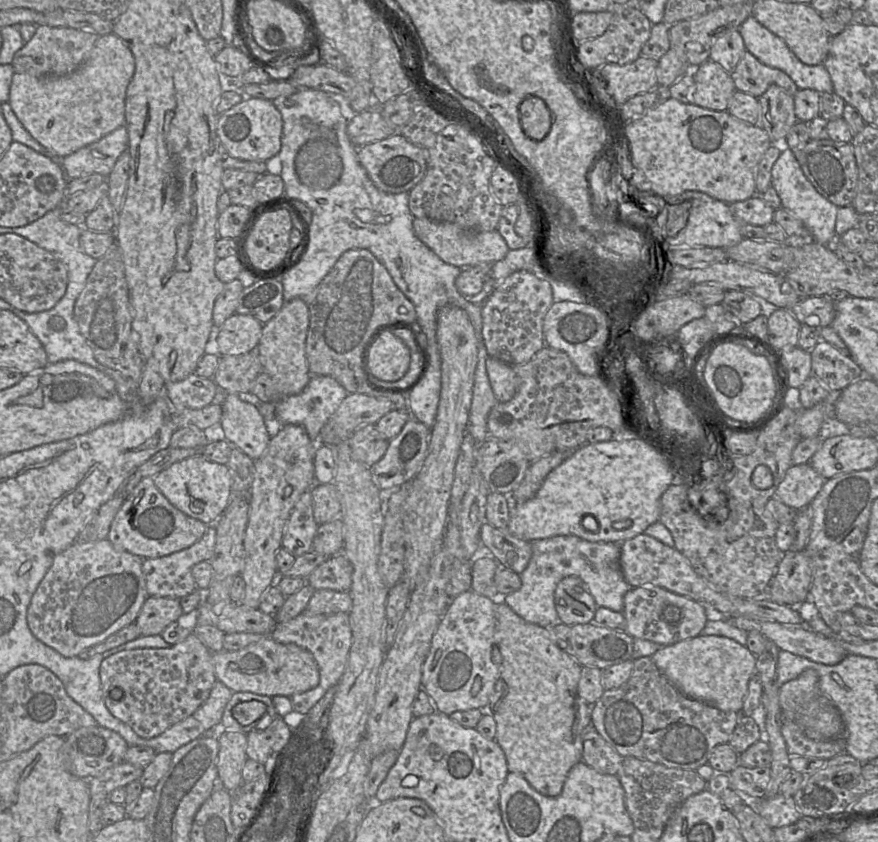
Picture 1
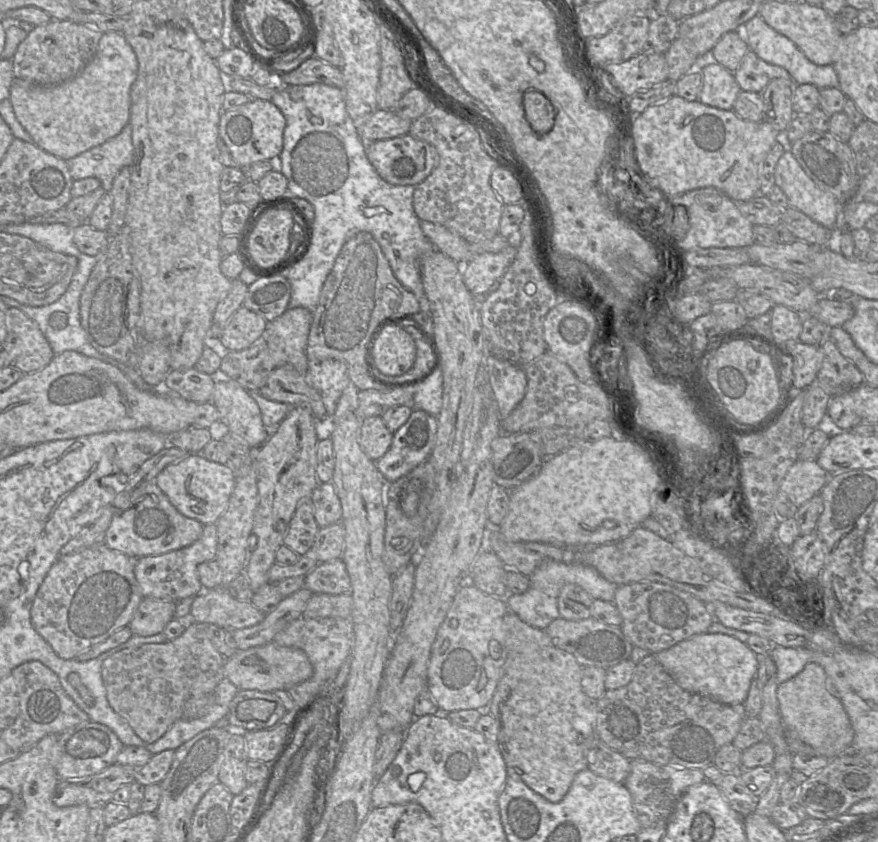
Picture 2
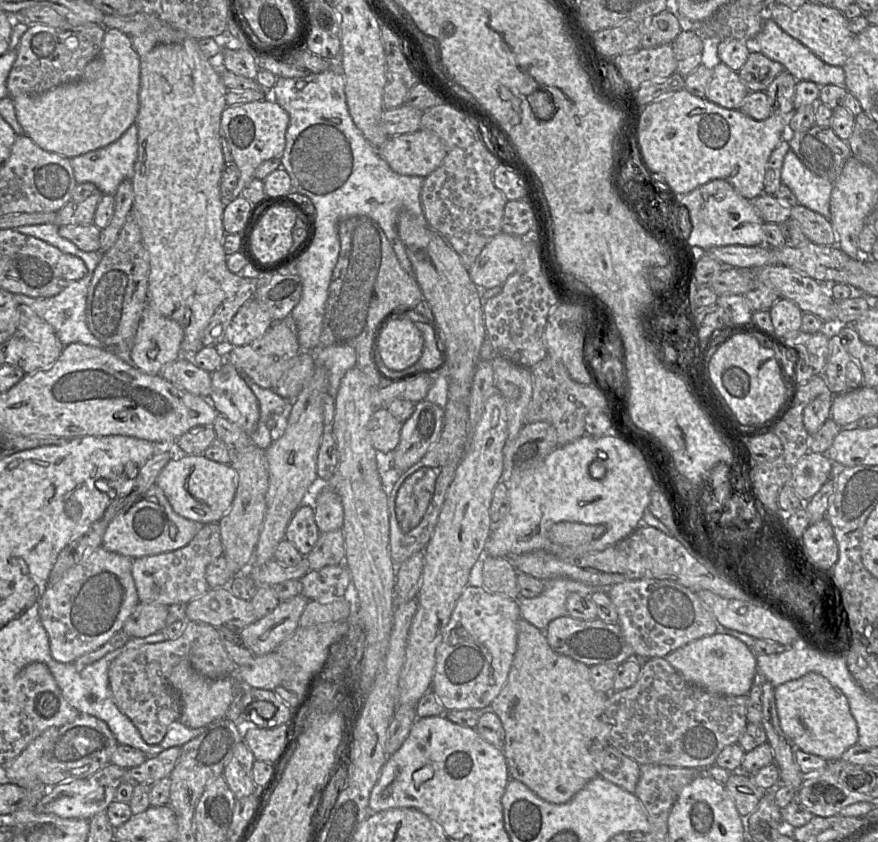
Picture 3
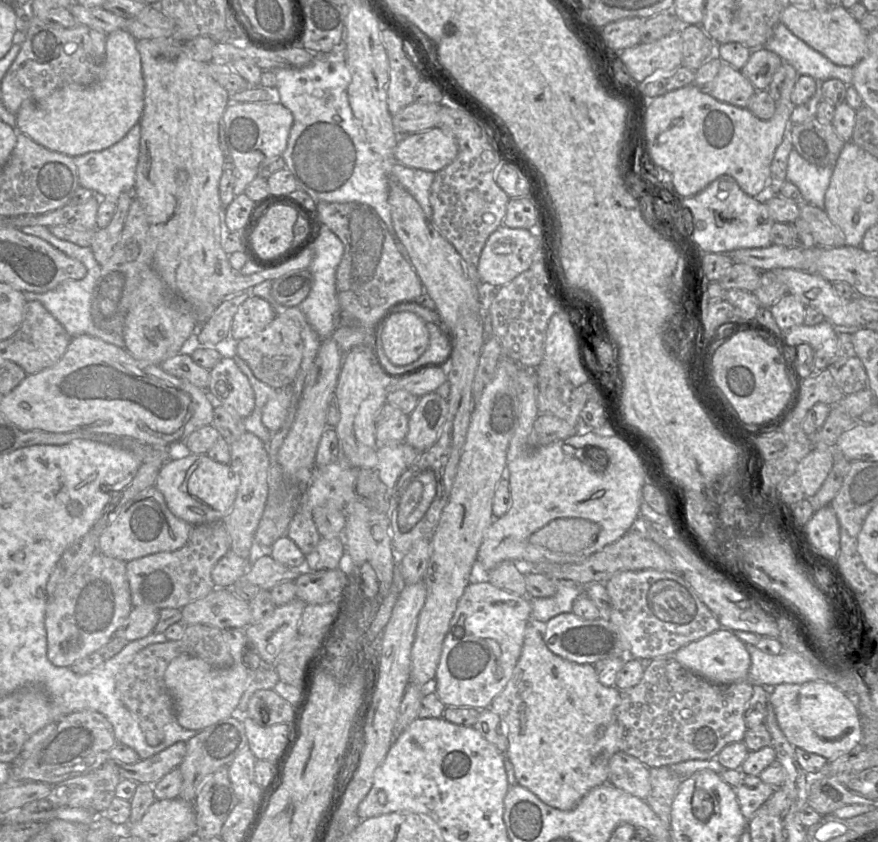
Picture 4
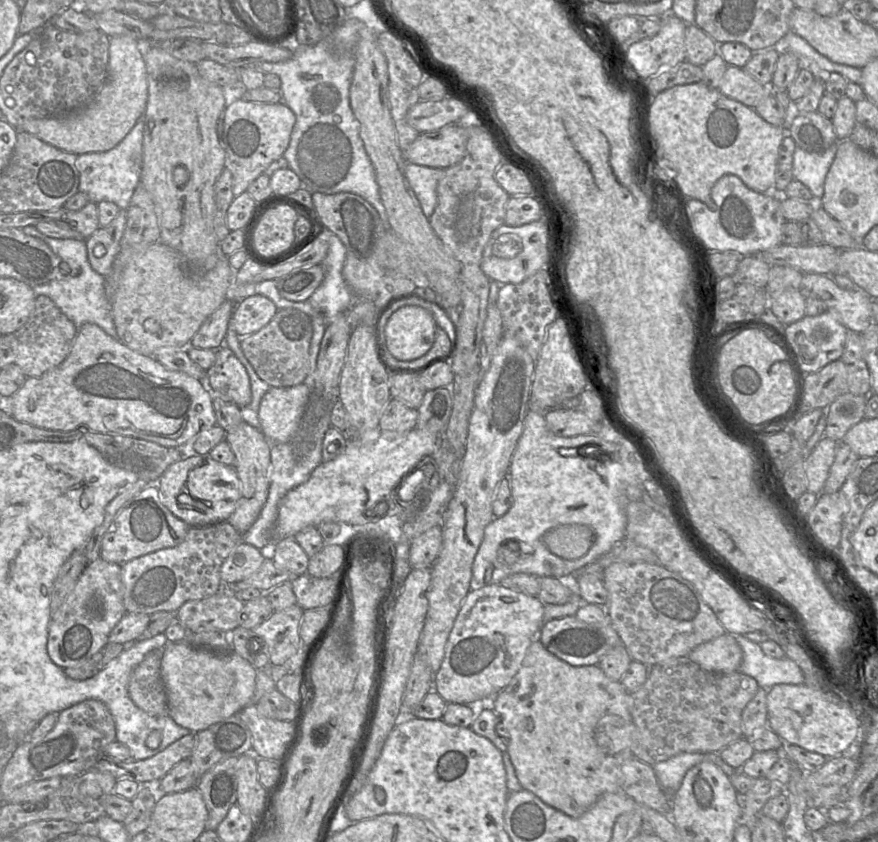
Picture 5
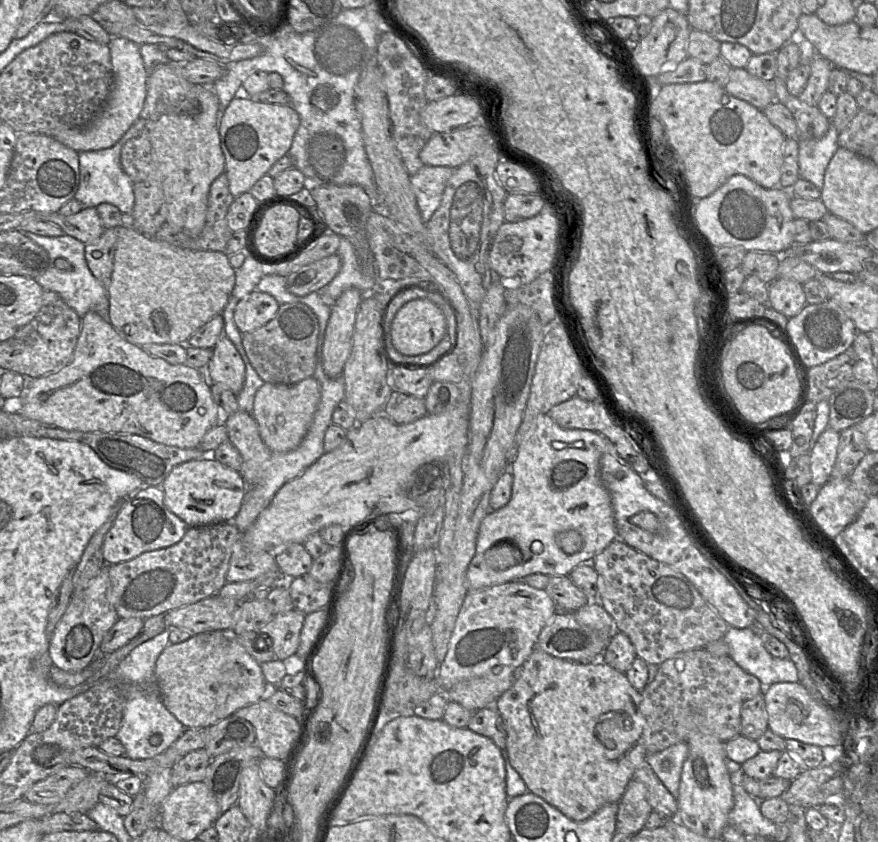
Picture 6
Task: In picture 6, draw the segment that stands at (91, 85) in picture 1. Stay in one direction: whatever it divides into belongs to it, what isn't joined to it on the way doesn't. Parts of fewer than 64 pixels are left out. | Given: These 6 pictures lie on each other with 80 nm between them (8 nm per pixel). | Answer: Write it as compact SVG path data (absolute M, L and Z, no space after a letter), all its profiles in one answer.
M112 37L108 46L113 71L113 83L104 106L97 116L86 126L66 128L59 130L55 135L50 135L76 152L101 150L113 146L140 117L144 106L147 91L147 72L139 52L139 45L124 37Z

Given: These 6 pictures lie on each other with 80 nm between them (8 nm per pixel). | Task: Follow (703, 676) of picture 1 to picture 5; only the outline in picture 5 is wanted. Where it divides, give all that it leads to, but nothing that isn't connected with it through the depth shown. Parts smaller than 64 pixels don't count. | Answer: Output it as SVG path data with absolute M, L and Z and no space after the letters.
M730 633L695 647L688 658L702 669L717 673L738 671L742 662L742 650L736 637Z

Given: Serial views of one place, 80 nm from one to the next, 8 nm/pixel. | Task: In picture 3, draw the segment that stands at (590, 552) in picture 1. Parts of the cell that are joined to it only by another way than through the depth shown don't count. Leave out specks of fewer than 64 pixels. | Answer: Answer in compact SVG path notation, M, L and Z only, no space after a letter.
M564 577L543 581L545 586L540 595L517 599L521 617L541 631L545 631L552 620L568 615L566 598L570 593L577 592L591 596L597 589L583 582Z

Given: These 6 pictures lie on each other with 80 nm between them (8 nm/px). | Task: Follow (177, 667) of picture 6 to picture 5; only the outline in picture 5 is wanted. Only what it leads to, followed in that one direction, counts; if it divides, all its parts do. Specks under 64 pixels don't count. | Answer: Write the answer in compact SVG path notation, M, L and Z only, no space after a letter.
M183 642L168 643L163 650L161 678L167 694L169 715L178 725L193 733L205 730L248 706L255 692L256 673L256 668L232 650L218 652Z

